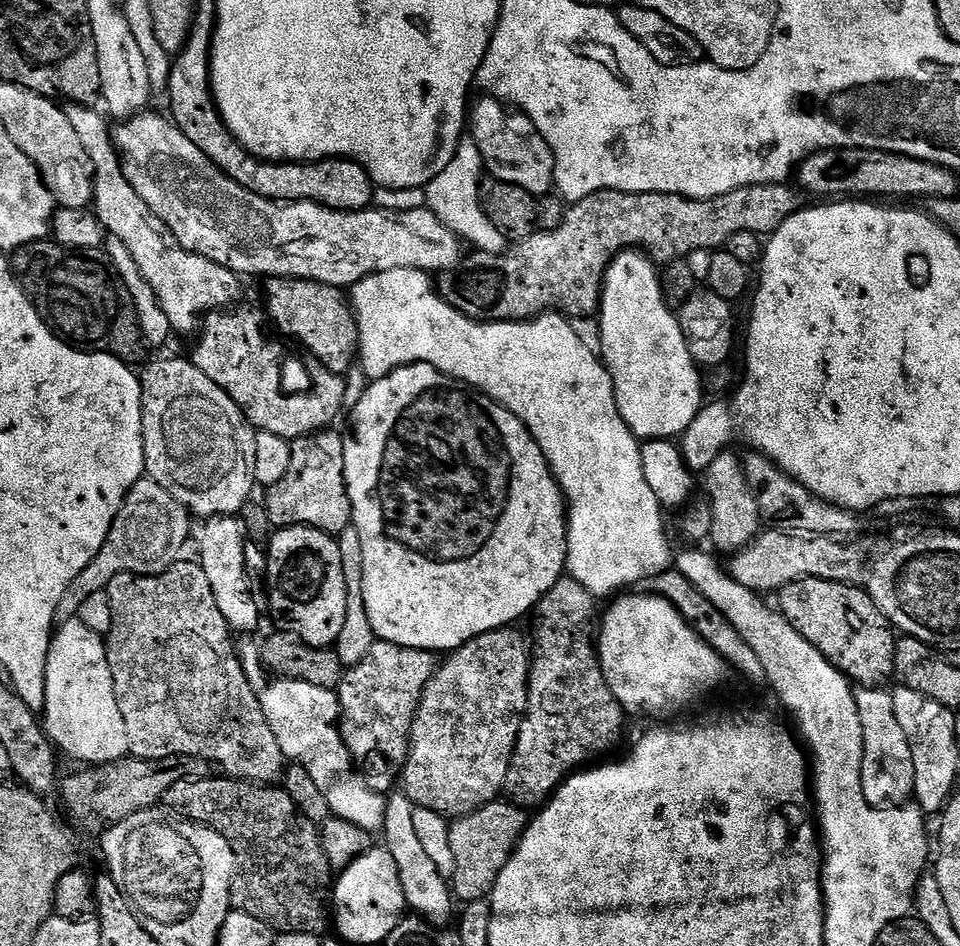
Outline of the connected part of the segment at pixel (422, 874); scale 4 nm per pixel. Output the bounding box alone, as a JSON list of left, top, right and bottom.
[382,790,454,926]

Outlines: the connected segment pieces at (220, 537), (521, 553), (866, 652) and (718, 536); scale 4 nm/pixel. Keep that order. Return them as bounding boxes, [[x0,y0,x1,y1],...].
[[198,516,260,633],[344,364,568,654],[779,578,897,688],[702,450,762,554]]

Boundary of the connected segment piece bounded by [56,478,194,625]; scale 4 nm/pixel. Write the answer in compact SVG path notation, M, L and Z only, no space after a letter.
M141 478L128 492L124 505L114 518L114 526L110 526L110 534L106 534L106 542L102 542L102 550L94 554L90 566L70 582L62 602L58 602L56 624L76 618L82 608L82 602L90 594L107 589L108 583L118 574L134 574L135 576L157 576L162 574L177 560L181 559L184 543L192 532L193 517L183 504L178 503L170 493L162 490L152 480Z

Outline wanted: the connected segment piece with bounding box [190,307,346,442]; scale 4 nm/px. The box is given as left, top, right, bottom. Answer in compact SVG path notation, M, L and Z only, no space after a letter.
M235 308L212 310L203 317L202 327L195 337L196 349L190 353L192 363L202 370L202 374L206 374L206 378L210 378L210 382L222 386L222 390L234 398L253 428L261 432L278 434L278 438L291 442L331 429L340 412L345 411L345 377L316 366L311 369L312 387L308 392L284 393L281 365L286 359L286 352L283 346L275 344L264 333L265 317L262 312L260 317L256 308Z

